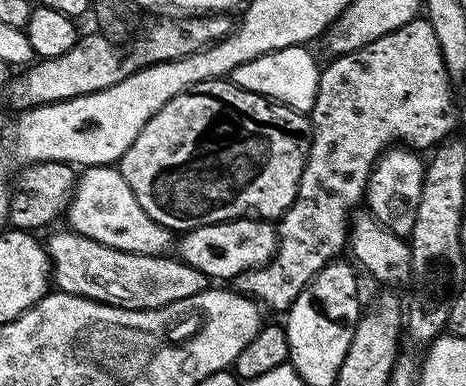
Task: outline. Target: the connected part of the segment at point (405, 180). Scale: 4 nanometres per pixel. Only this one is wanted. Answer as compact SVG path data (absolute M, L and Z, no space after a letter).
M391 146L371 169L365 195L365 204L372 216L393 234L410 237L417 222L417 206L421 202L425 160L418 151L407 146Z

